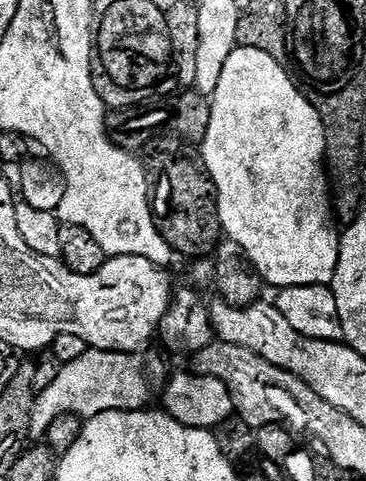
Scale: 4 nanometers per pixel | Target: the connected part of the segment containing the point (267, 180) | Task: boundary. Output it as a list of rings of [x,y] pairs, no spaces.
[[[237,47],[225,59],[225,71],[221,71],[221,83],[217,83],[217,91],[210,98],[211,118],[205,139],[201,142],[203,162],[215,184],[219,196],[219,214],[223,224],[223,232],[233,243],[241,243],[245,255],[253,263],[253,267],[263,276],[268,286],[275,285],[276,290],[285,287],[301,287],[302,285],[330,286],[333,275],[337,271],[339,258],[340,230],[335,230],[337,218],[333,212],[333,197],[329,192],[329,178],[325,168],[325,127],[321,123],[321,115],[315,110],[312,98],[306,97],[297,86],[291,82],[291,77],[279,66],[278,56],[266,53],[260,49],[245,49]]]

